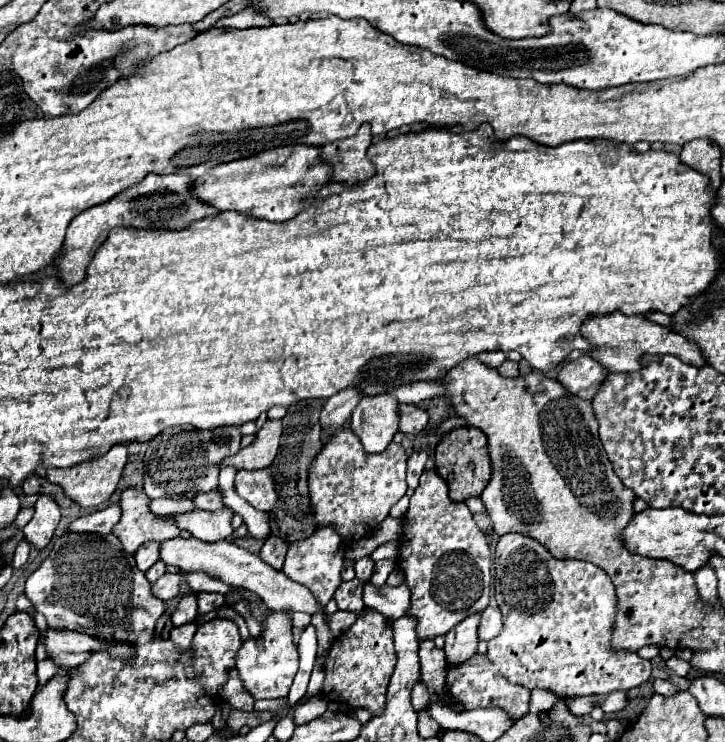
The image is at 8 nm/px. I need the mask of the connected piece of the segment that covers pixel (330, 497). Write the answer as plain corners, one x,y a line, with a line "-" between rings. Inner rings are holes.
341,430
329,438
309,472
311,506
317,526
335,524
335,530
347,544
371,534
387,516
391,506
405,496
407,454
401,444
389,444
381,454
367,454
351,430

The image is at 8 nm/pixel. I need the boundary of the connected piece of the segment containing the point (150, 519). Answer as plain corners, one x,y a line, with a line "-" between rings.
127,488
121,494
123,516
113,526
113,534
121,540
129,554
135,554
141,544
149,540
169,540
179,536
179,528
171,518
155,518
147,506
147,496
141,490

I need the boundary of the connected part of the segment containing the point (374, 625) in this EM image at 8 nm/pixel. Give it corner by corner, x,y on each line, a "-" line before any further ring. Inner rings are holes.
367,610
357,618
357,622
345,634
341,634
333,642
325,658
323,696
331,702
339,702
349,708
357,706
369,708
371,714
377,716
385,708
385,694
396,660
391,624
381,612

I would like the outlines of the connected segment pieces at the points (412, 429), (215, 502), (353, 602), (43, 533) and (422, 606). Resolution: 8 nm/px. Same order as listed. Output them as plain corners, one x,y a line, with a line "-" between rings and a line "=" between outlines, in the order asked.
399,404
399,432
419,434
427,428
429,416
415,404
=
207,492
205,496
193,496
193,504
197,508
211,510
211,512
223,508
223,500
221,500
221,494
219,492
=
353,578
349,582
343,582
337,592
335,592
335,600
339,604
341,610
347,610
347,612
361,612
365,608
363,604
363,598
361,598
361,592
363,592
363,584
=
39,496
35,504
35,516
23,528
25,540
37,550
43,550
51,542
59,520
61,520
61,508
57,506
57,502
51,496
=
435,470
423,472
411,496
409,510
403,518
397,564
403,572
405,586
411,590
407,616
417,620
419,640
447,634
461,620
489,606
492,584
489,544
485,534
477,528
469,508
449,500
447,486

